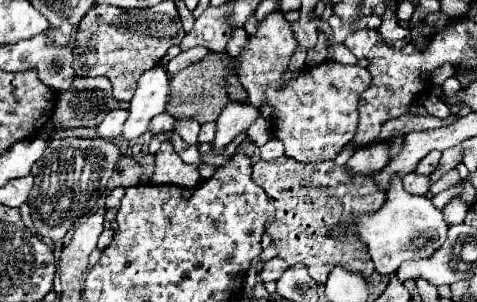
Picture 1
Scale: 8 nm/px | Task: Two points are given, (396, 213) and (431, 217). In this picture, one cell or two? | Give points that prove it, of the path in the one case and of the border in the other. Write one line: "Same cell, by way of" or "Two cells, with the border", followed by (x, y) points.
Same cell, by way of (414, 220)

